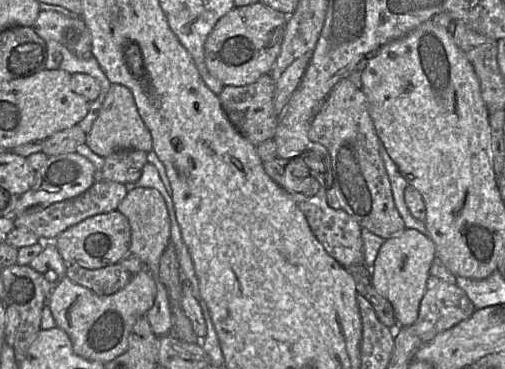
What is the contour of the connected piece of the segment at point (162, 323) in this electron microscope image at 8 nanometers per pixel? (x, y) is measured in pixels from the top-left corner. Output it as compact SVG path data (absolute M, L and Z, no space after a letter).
M152 272L156 281L156 296L153 306L146 312L153 332L157 336L166 336L171 333L173 316L167 289L159 279L158 272Z

